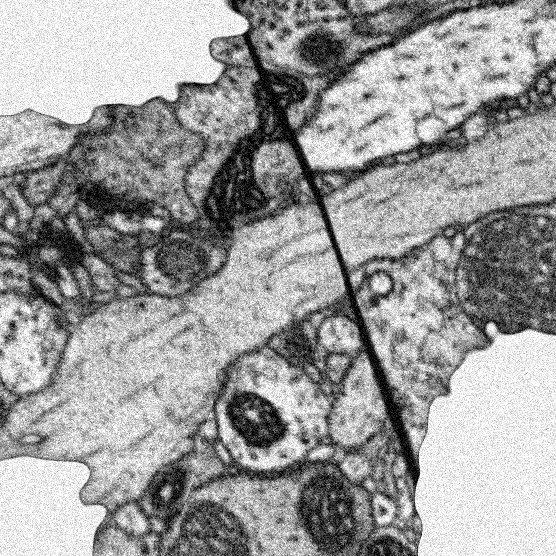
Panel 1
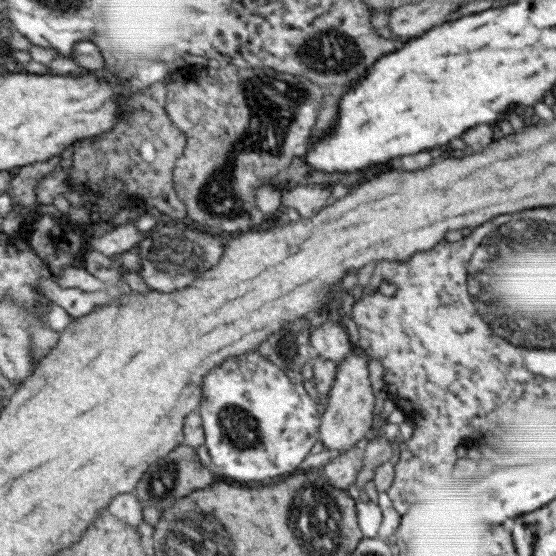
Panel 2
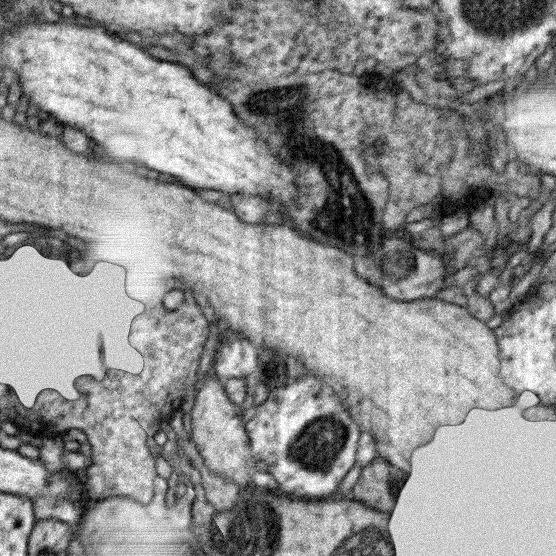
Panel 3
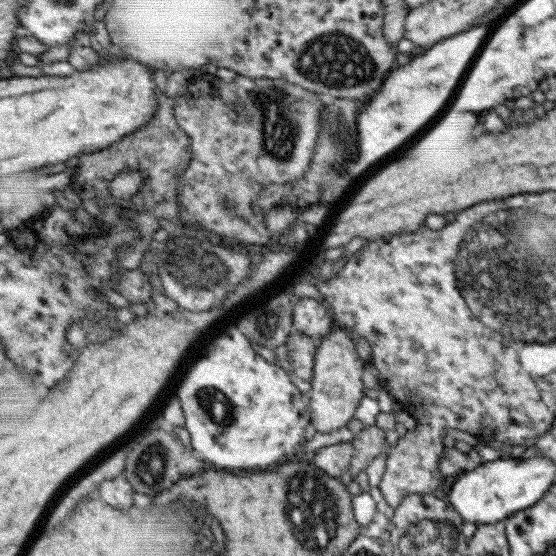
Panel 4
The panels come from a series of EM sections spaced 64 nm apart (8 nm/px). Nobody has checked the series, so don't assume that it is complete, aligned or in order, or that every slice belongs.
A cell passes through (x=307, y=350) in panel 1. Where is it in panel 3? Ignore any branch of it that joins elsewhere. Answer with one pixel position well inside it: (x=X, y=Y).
(x=276, y=372)

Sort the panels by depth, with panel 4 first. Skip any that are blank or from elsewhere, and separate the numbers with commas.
4, 2, 1, 3

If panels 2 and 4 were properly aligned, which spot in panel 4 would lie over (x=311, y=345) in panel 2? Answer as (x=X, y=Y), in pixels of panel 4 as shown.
(x=289, y=326)

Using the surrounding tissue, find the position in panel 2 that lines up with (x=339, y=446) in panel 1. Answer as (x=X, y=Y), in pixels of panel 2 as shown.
(x=325, y=458)

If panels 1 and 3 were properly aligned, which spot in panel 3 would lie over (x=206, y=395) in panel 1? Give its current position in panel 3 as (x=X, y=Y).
(x=365, y=400)

